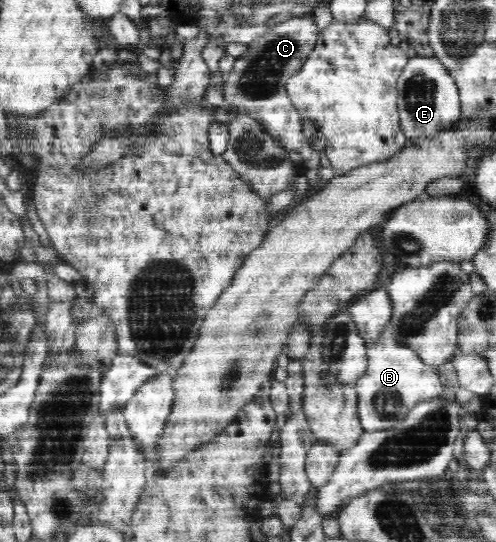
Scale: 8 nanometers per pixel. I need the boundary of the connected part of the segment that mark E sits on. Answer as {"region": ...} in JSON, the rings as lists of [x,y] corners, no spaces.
{"region":[[[416,56],[409,58],[398,77],[398,112],[403,134],[409,140],[433,137],[445,133],[462,117],[459,88],[447,68],[436,56]]]}

